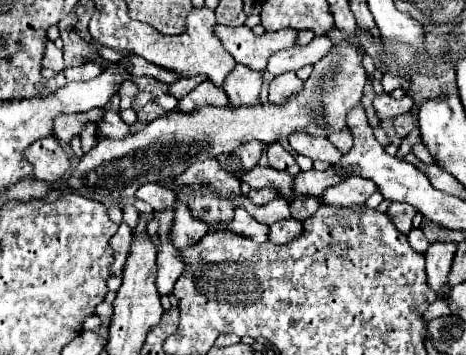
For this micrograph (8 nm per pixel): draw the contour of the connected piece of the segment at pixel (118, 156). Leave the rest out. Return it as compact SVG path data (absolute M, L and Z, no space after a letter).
M339 43L331 47L331 55L325 55L311 77L305 81L305 89L293 95L285 105L259 105L259 107L203 107L193 113L171 111L151 123L141 131L129 135L127 139L97 139L97 145L85 153L71 177L65 181L67 189L83 197L91 197L105 205L117 199L133 197L133 193L145 185L163 179L163 175L177 177L191 163L199 159L217 157L219 153L231 153L239 145L257 139L261 143L279 141L295 131L305 131L311 135L329 135L333 131L345 131L347 113L359 105L365 85L365 69L361 65L363 49L349 43Z

